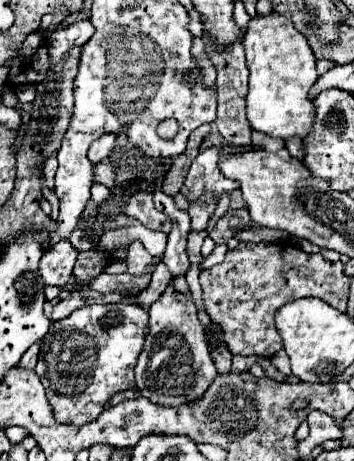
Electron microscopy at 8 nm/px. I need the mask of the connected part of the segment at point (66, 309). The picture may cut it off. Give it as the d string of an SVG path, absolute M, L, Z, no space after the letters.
M81 297L81 301L63 299L63 301L59 301L59 303L53 307L51 321L57 321L57 319L61 319L61 317L67 317L67 315L71 315L77 307L81 307L81 305L89 305L89 303L93 303L93 299L83 299L83 297Z

